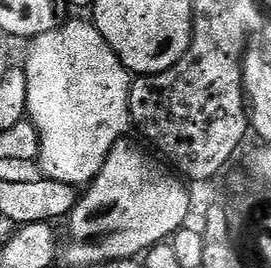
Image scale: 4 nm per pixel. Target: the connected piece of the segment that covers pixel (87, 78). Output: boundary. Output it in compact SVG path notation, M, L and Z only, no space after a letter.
M90 19L70 20L28 43L25 61L28 78L26 115L39 132L37 165L42 175L57 182L87 186L101 170L114 144L124 139L128 135L127 128L129 132L132 127L129 110L132 77Z

